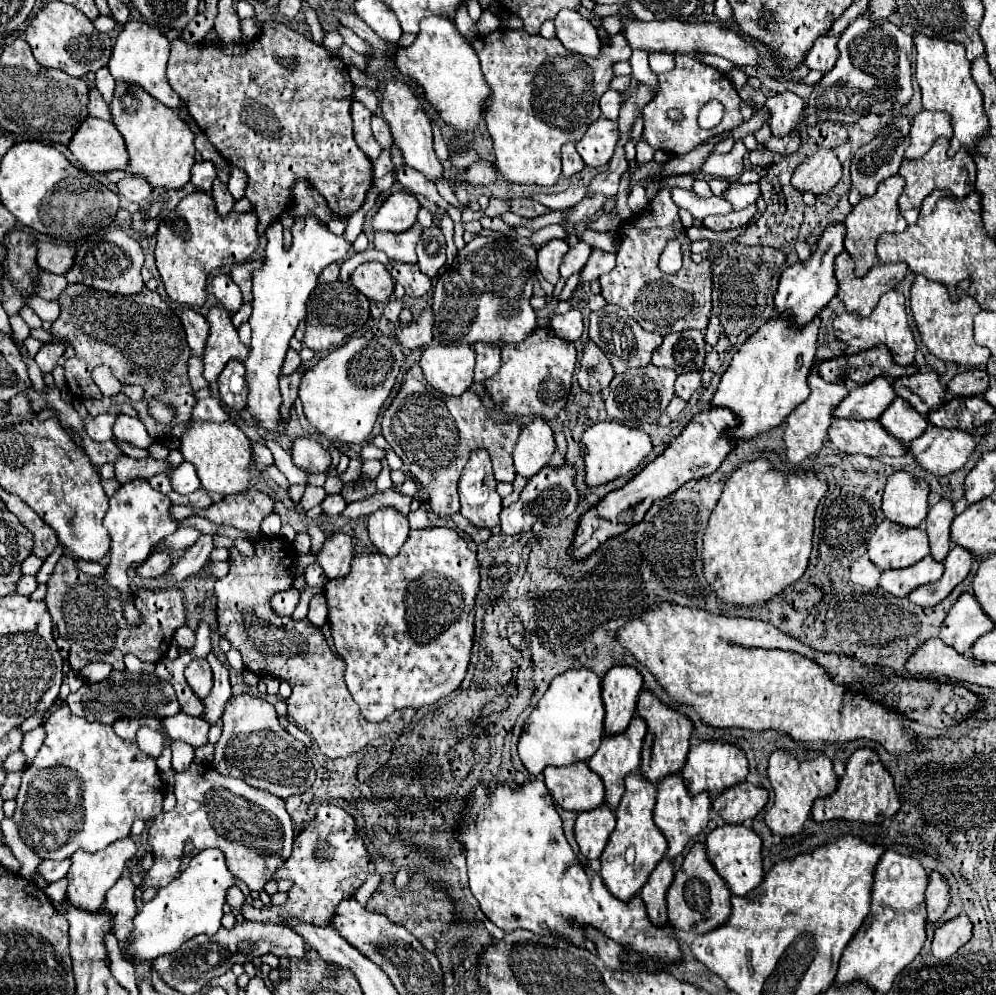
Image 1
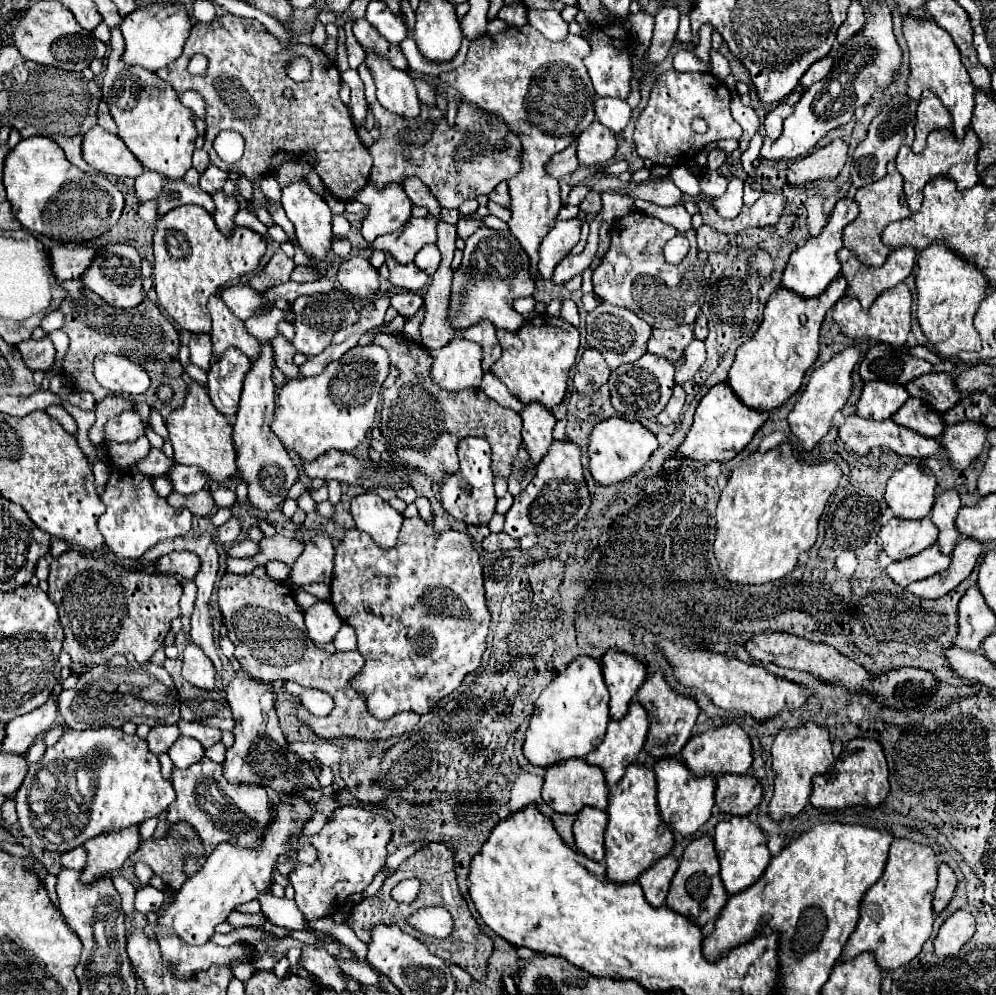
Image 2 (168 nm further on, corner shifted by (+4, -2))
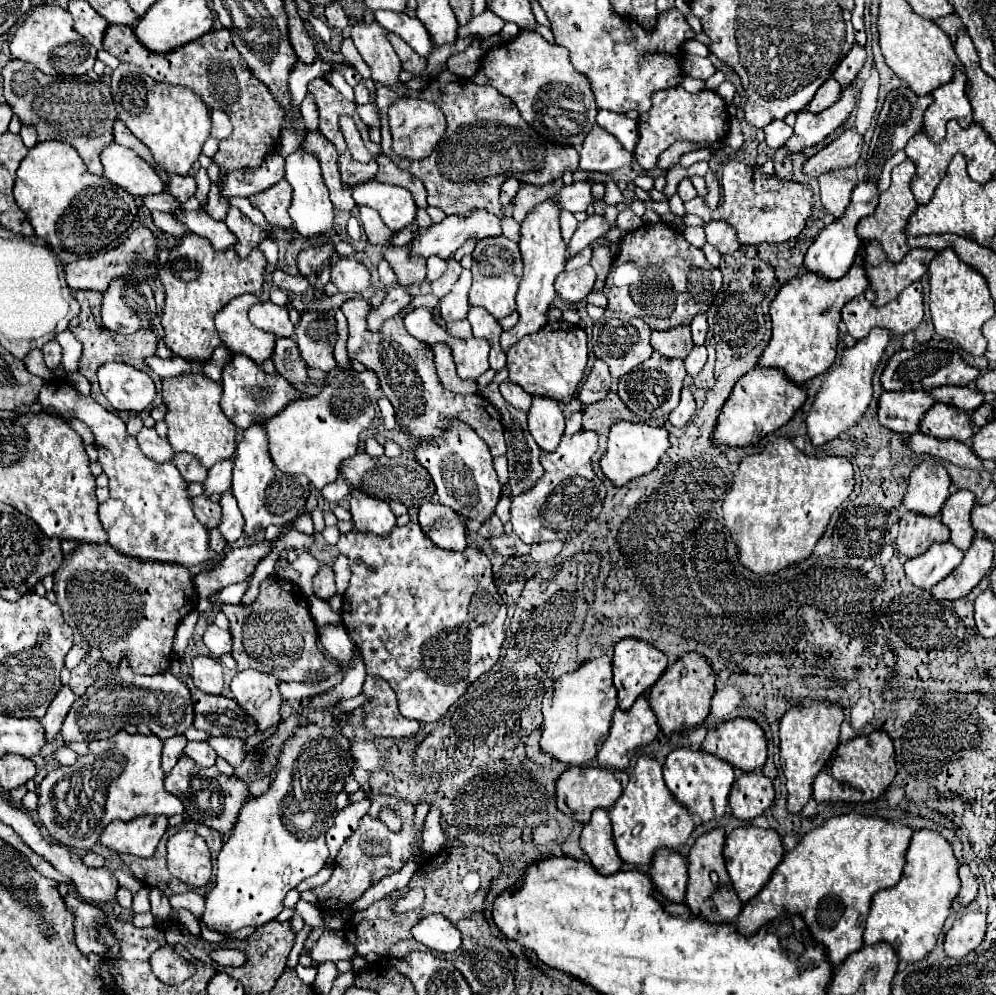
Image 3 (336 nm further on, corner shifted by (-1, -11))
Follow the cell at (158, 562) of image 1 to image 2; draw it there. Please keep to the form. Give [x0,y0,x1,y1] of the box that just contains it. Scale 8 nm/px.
[155,551,199,579]

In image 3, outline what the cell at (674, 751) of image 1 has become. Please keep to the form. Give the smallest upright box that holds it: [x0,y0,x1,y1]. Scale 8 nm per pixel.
[648,652,716,736]

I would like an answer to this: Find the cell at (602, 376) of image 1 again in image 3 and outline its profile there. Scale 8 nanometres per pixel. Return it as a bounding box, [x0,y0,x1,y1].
[578,360,610,404]

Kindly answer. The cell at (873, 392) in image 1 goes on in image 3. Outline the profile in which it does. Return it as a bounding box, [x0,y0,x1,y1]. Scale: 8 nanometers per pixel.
[878,392,936,436]

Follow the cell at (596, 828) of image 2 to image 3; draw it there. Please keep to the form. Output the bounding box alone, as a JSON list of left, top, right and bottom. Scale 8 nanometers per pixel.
[580,810,624,874]

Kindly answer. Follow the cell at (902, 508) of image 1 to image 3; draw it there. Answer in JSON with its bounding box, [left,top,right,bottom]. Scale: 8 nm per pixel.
[904,458,952,516]

